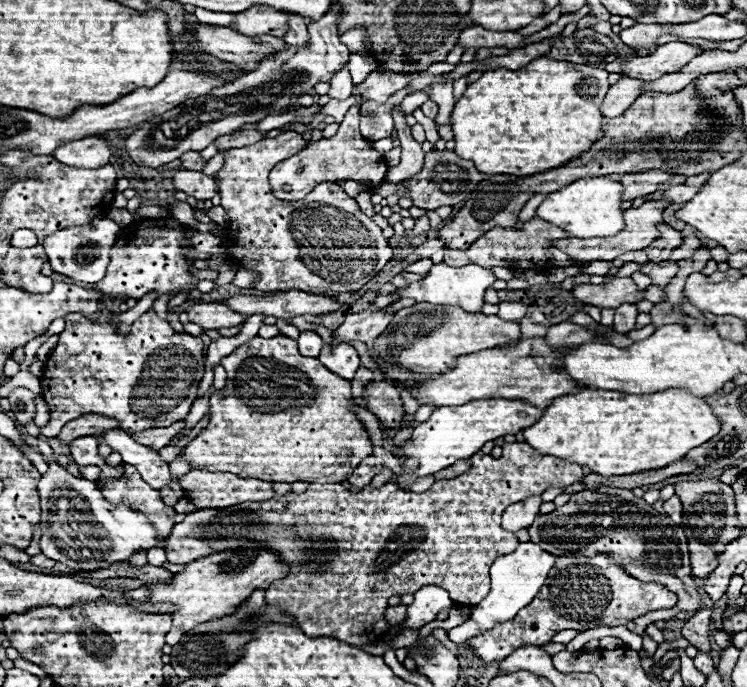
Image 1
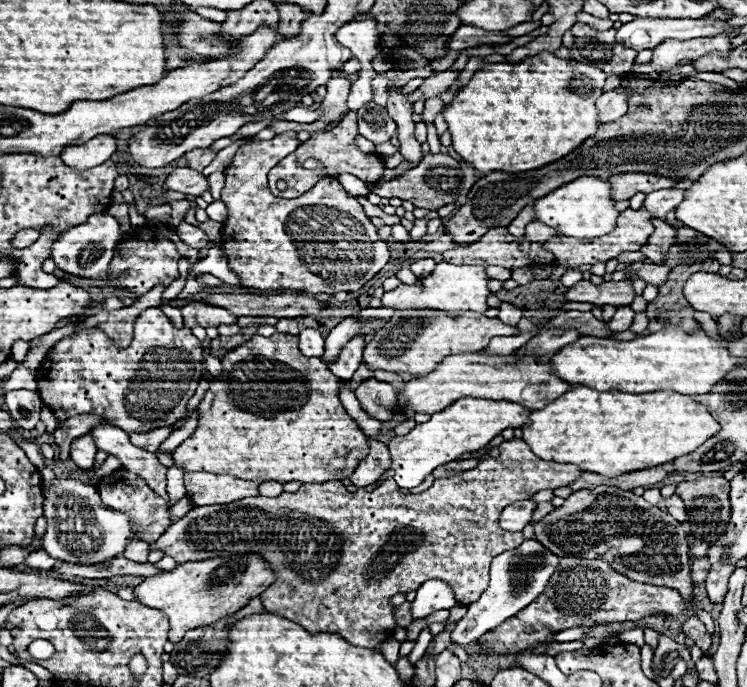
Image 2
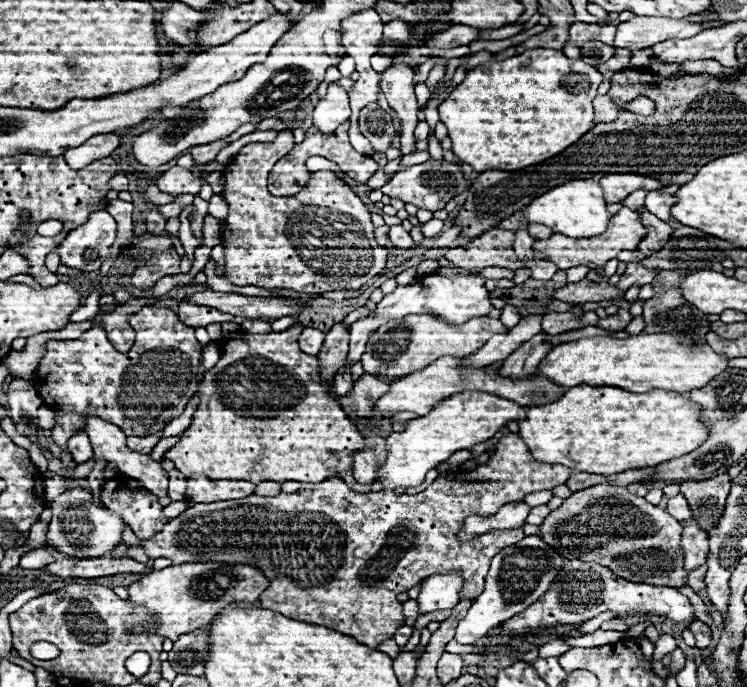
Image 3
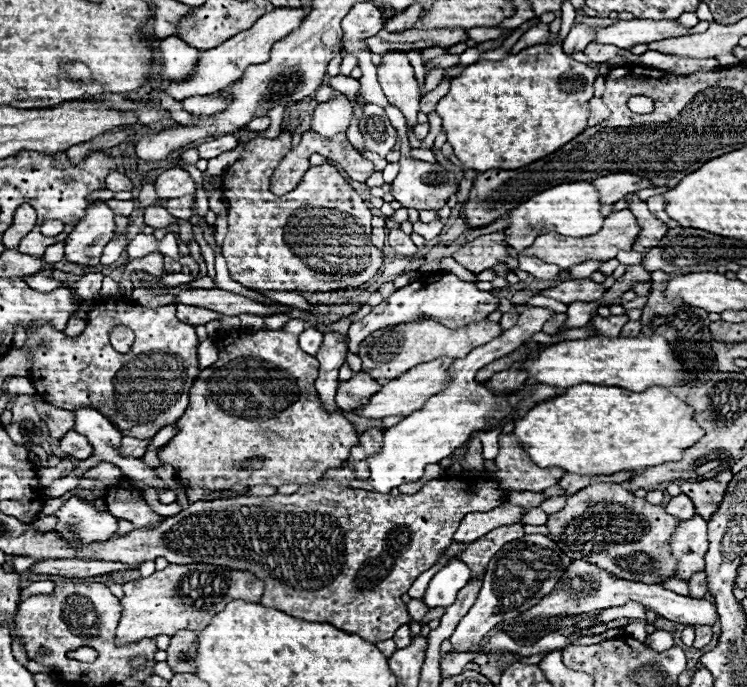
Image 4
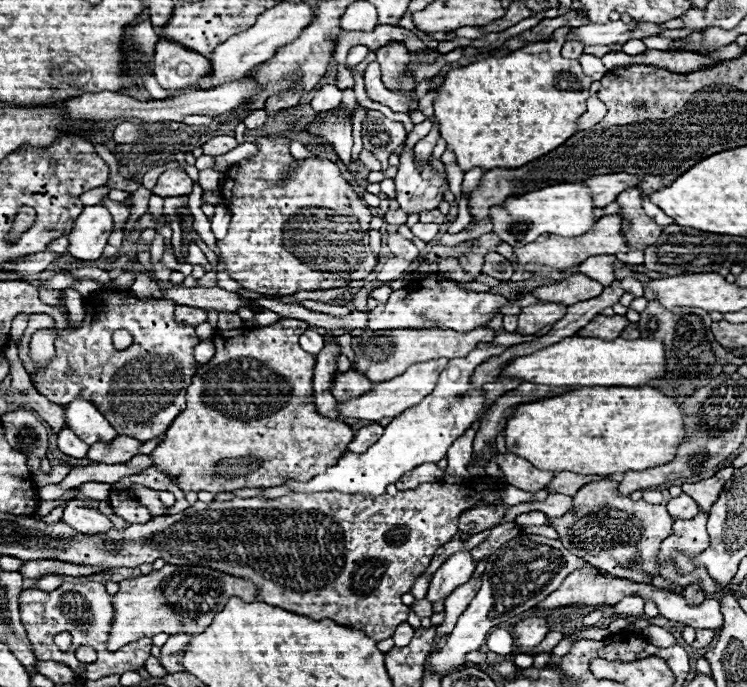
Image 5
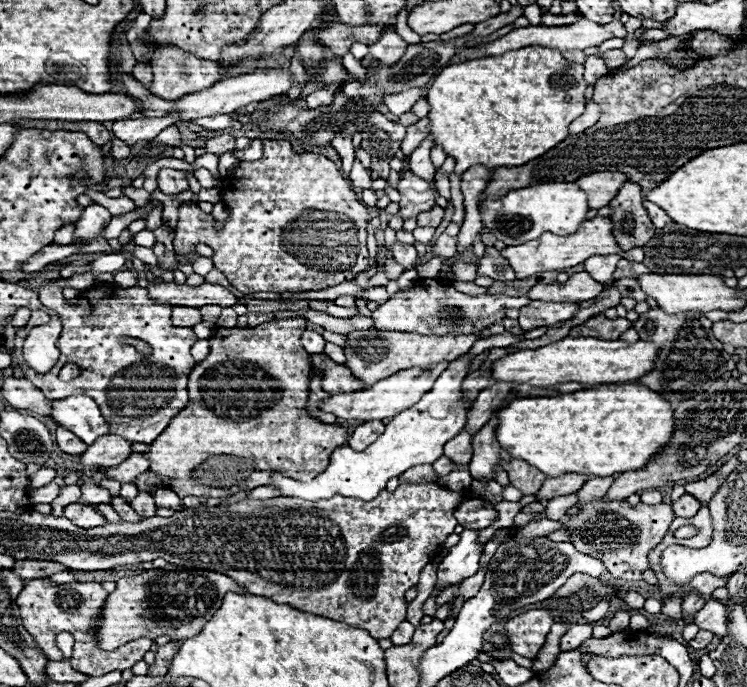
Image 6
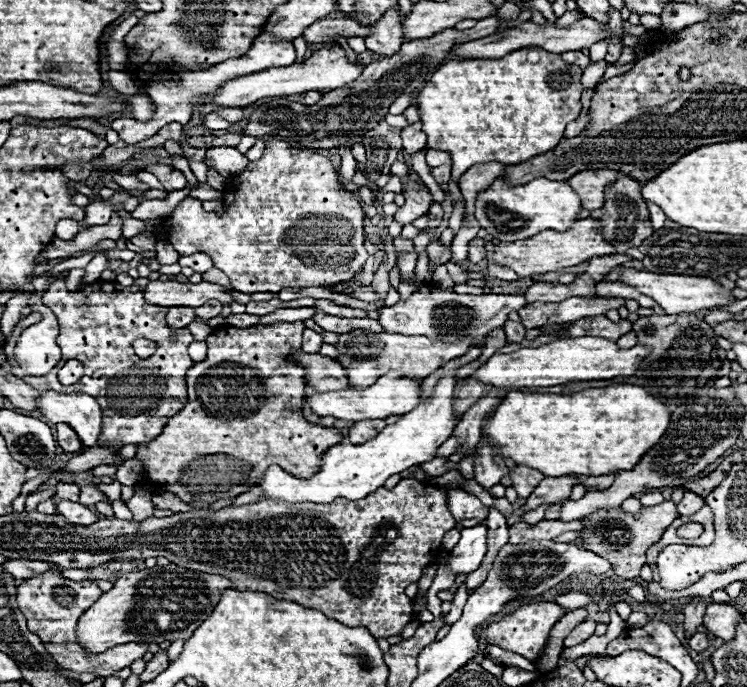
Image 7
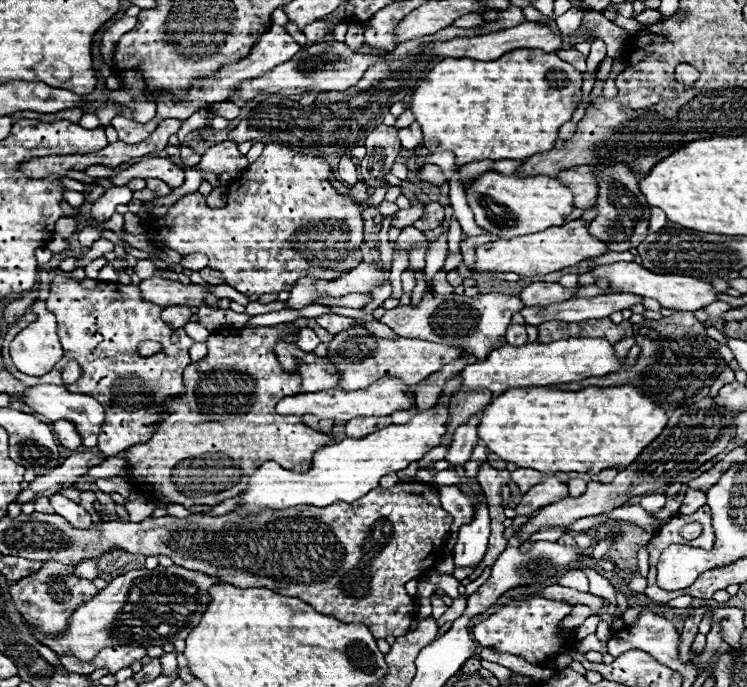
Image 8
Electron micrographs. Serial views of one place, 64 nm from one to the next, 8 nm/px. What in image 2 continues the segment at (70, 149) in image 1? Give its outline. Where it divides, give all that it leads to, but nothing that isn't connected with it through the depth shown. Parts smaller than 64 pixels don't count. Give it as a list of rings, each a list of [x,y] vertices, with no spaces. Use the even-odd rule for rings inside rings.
[[[104,134],[100,138],[90,138],[82,146],[68,146],[68,150],[64,150],[64,154],[60,154],[60,158],[70,168],[88,170],[92,166],[100,166],[102,162],[106,162],[114,154],[114,150],[116,150],[114,138]]]

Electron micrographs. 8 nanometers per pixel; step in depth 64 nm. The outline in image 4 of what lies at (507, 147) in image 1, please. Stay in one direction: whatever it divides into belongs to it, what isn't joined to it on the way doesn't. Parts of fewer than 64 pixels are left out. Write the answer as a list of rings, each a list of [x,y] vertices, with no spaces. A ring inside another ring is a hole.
[[[536,44],[504,60],[482,60],[466,66],[462,76],[452,78],[450,92],[436,104],[436,112],[442,118],[442,128],[448,134],[448,142],[465,170],[513,170],[560,150],[564,142],[570,142],[576,134],[582,134],[588,128],[588,102],[594,96],[596,78],[598,74],[588,64],[566,56],[560,44]]]

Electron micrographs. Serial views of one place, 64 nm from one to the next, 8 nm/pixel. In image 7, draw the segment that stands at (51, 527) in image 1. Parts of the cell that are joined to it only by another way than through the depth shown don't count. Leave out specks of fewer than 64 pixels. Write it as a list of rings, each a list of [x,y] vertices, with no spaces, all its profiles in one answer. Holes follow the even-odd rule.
[[[60,502],[58,512],[64,514],[72,524],[78,524],[78,526],[90,526],[100,520],[96,512],[92,512],[88,506],[82,506],[78,502]]]

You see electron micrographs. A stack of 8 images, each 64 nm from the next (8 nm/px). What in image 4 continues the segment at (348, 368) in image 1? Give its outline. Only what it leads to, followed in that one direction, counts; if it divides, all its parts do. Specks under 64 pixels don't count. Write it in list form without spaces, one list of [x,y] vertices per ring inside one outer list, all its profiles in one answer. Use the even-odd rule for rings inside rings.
[[[434,272],[428,274],[428,278],[420,278],[404,288],[398,288],[394,294],[390,294],[386,300],[382,300],[376,308],[372,308],[372,312],[368,316],[364,316],[358,322],[350,324],[348,330],[348,348],[352,354],[360,352],[360,342],[364,342],[364,338],[384,326],[398,326],[398,324],[406,324],[410,320],[416,318],[432,318],[448,328],[460,328],[460,326],[468,326],[470,322],[476,320],[484,320],[488,318],[490,312],[494,312],[498,308],[496,296],[492,296],[490,292],[478,290],[476,282],[466,282],[456,278],[450,272]]]

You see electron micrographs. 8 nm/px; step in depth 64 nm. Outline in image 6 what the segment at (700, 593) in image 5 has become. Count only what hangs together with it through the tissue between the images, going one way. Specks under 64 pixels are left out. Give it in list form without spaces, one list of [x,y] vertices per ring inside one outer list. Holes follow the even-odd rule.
[[[686,594],[686,596],[684,596],[684,602],[682,602],[684,614],[694,616],[694,614],[704,606],[704,602],[706,602],[706,598],[704,598],[702,594]]]

